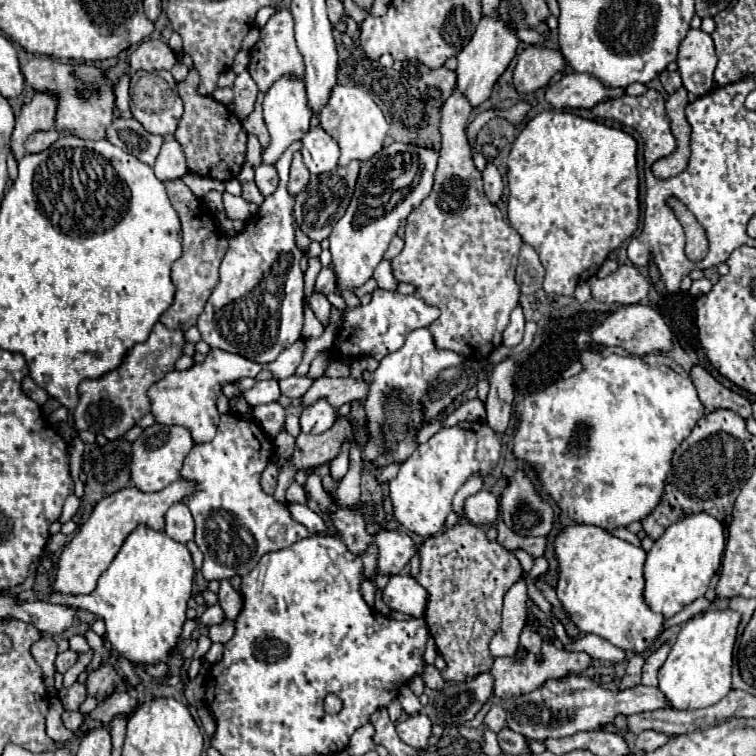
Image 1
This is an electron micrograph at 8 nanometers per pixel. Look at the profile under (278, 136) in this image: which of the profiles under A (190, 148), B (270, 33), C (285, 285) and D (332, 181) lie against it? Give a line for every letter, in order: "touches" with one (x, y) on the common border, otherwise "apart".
A: apart
B: touches (281, 76)
C: touches (285, 150)
D: apart

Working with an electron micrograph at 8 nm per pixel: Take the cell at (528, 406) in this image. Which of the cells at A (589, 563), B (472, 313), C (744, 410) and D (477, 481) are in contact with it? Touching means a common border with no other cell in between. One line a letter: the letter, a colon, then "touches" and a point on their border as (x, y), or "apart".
A: touches (592, 525)
B: apart
C: touches (696, 392)
D: apart

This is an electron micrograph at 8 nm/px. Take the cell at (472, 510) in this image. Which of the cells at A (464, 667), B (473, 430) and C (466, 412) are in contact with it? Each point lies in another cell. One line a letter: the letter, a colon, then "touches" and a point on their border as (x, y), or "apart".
A: touches (467, 521)
B: touches (445, 519)
C: apart

